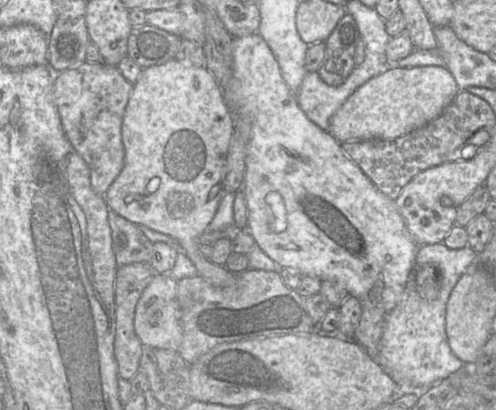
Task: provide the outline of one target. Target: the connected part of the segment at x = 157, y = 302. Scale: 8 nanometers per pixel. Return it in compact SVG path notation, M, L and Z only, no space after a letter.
M155 272L151 282L144 289L135 310L134 329L144 346L178 351L182 342L177 300L177 280L170 274Z

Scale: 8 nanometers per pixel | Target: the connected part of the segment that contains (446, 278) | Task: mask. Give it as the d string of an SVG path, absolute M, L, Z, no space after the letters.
M443 243L421 245L415 257L405 290L398 305L386 314L379 342L377 363L394 380L403 392L417 392L427 389L443 378L459 370L464 363L452 352L446 335L446 305L450 293L460 277L477 259L479 253L470 247L449 249Z

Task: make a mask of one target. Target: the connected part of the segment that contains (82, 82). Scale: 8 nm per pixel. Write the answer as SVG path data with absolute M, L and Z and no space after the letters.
M102 63L81 65L55 73L52 98L65 137L83 158L90 170L91 186L104 195L124 165L121 127L125 107L134 84L129 83L118 67Z

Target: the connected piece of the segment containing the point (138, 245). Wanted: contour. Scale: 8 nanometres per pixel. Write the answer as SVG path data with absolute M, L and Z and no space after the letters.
M111 209L108 214L108 221L117 266L136 262L150 264L153 243L140 230L139 226Z

